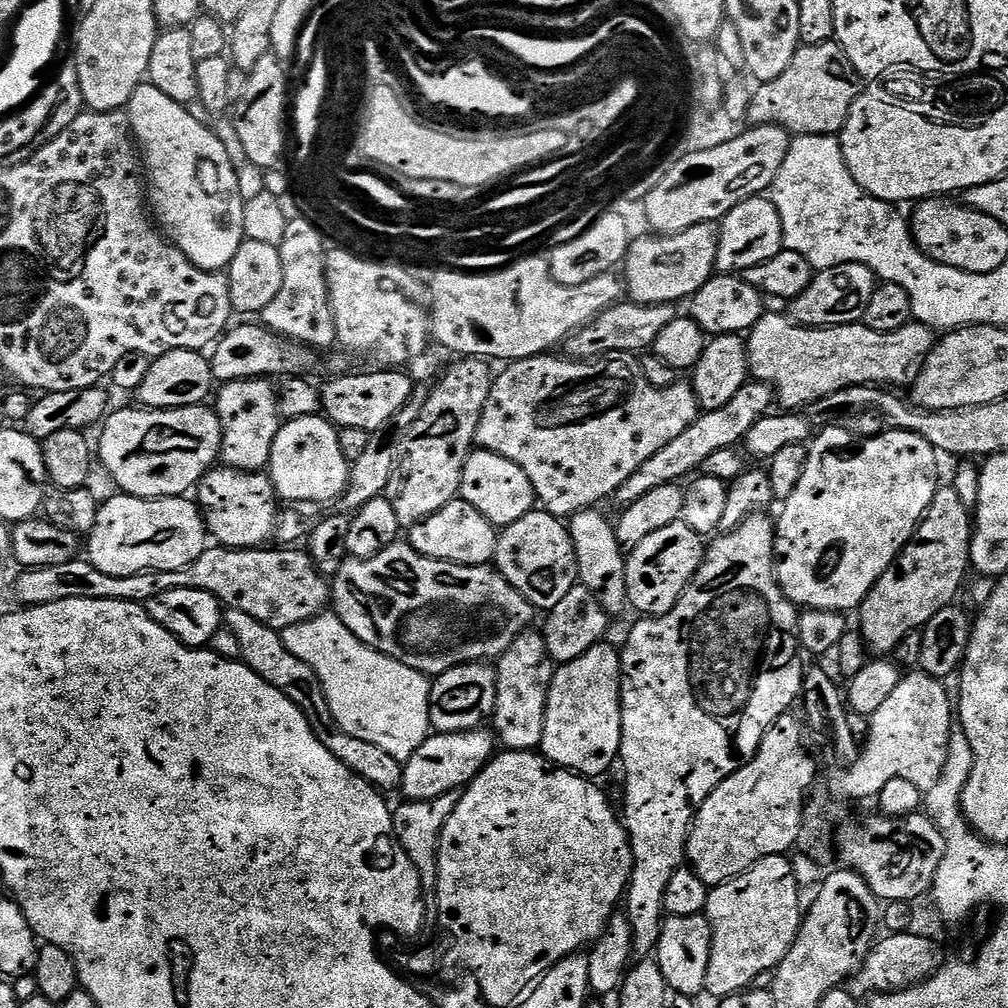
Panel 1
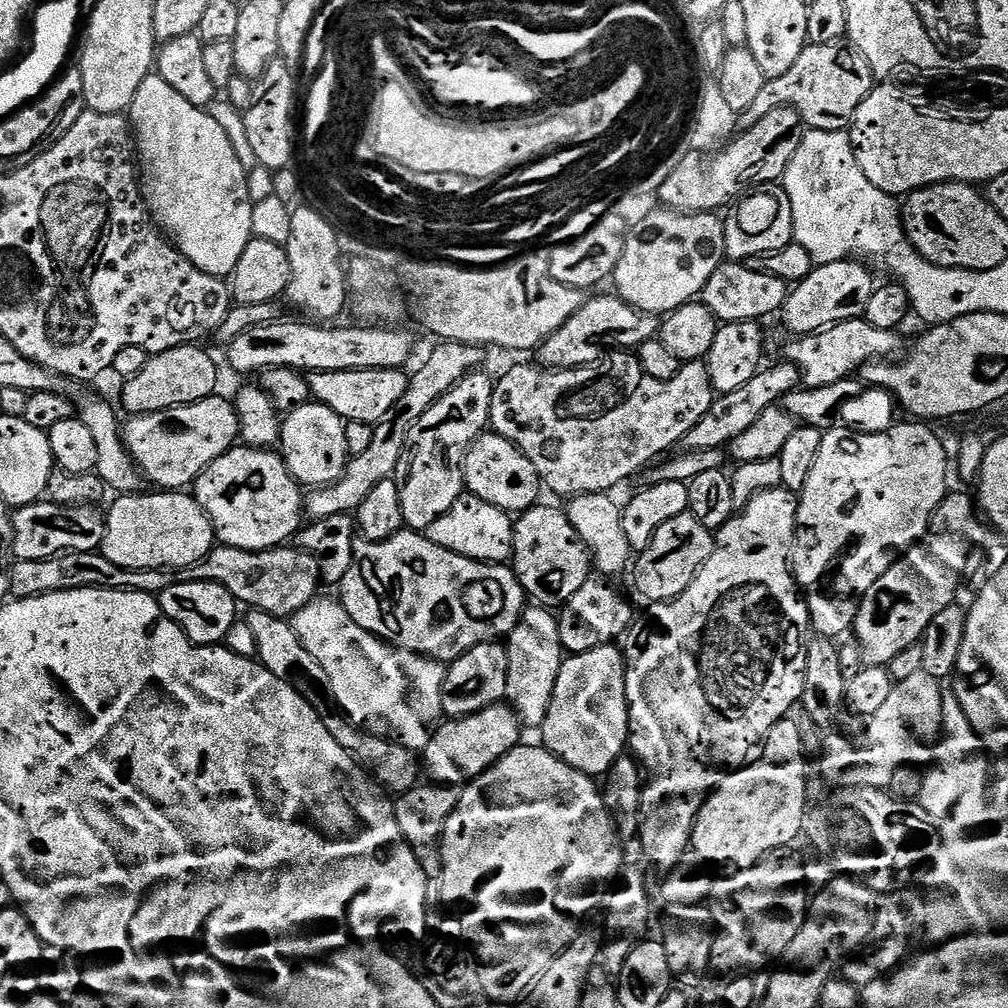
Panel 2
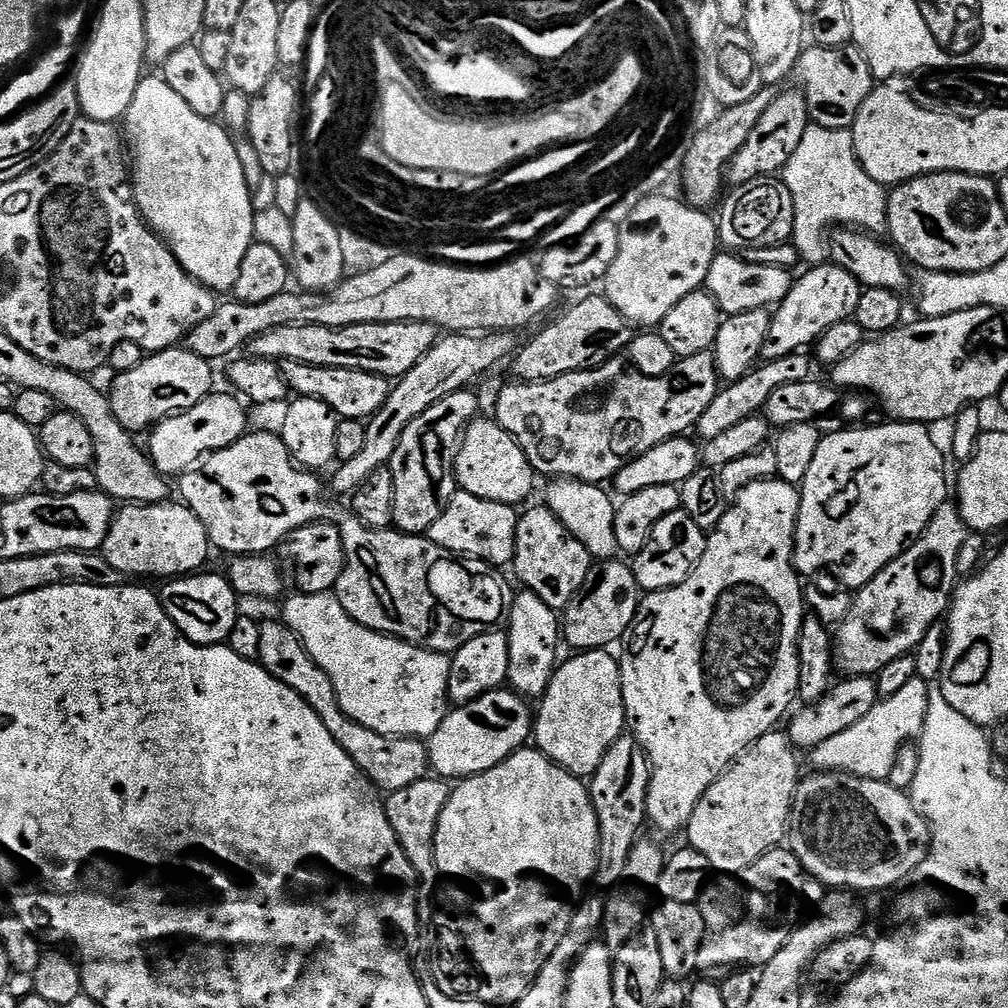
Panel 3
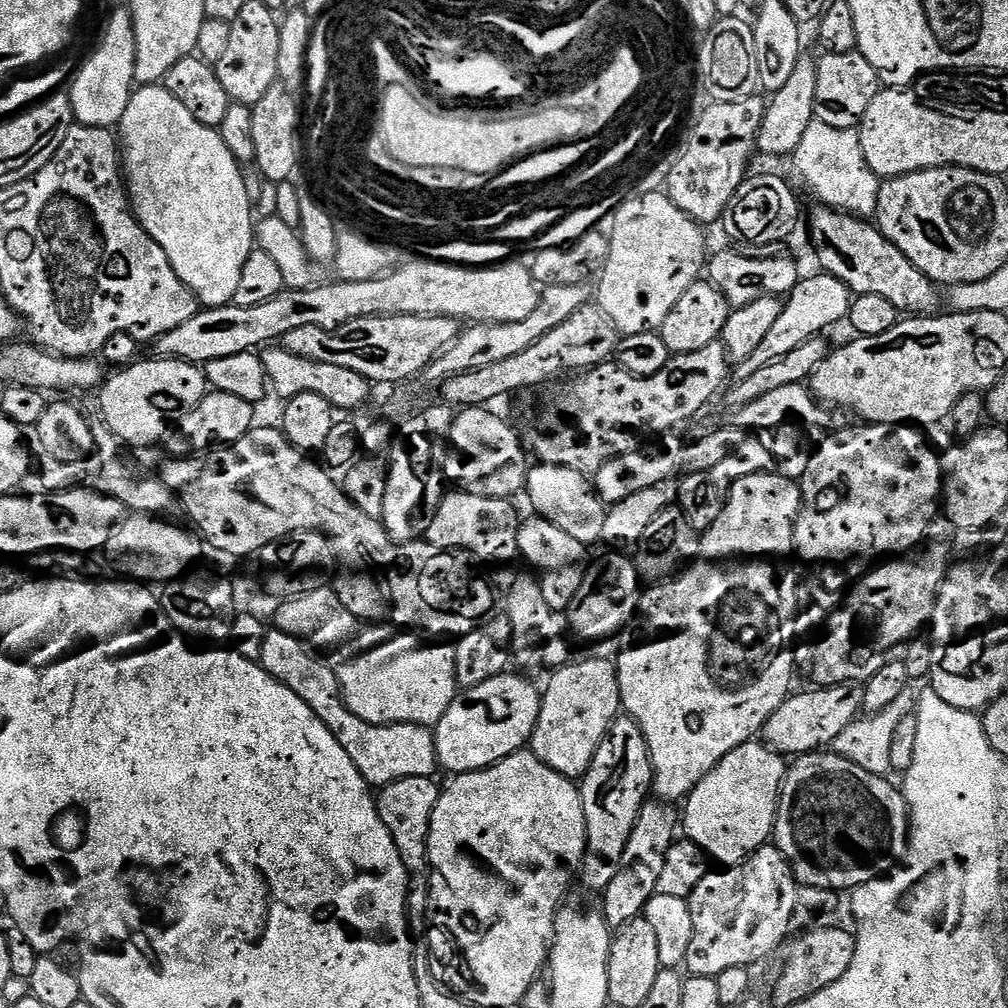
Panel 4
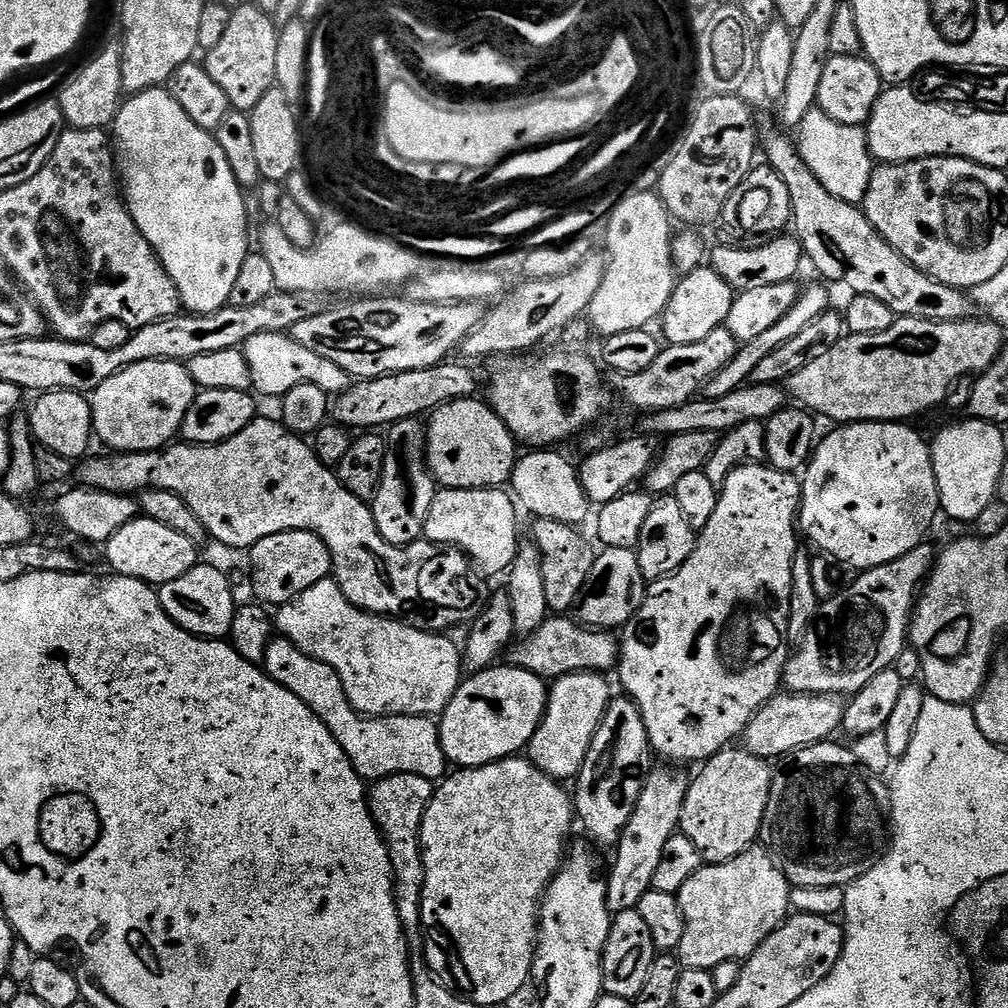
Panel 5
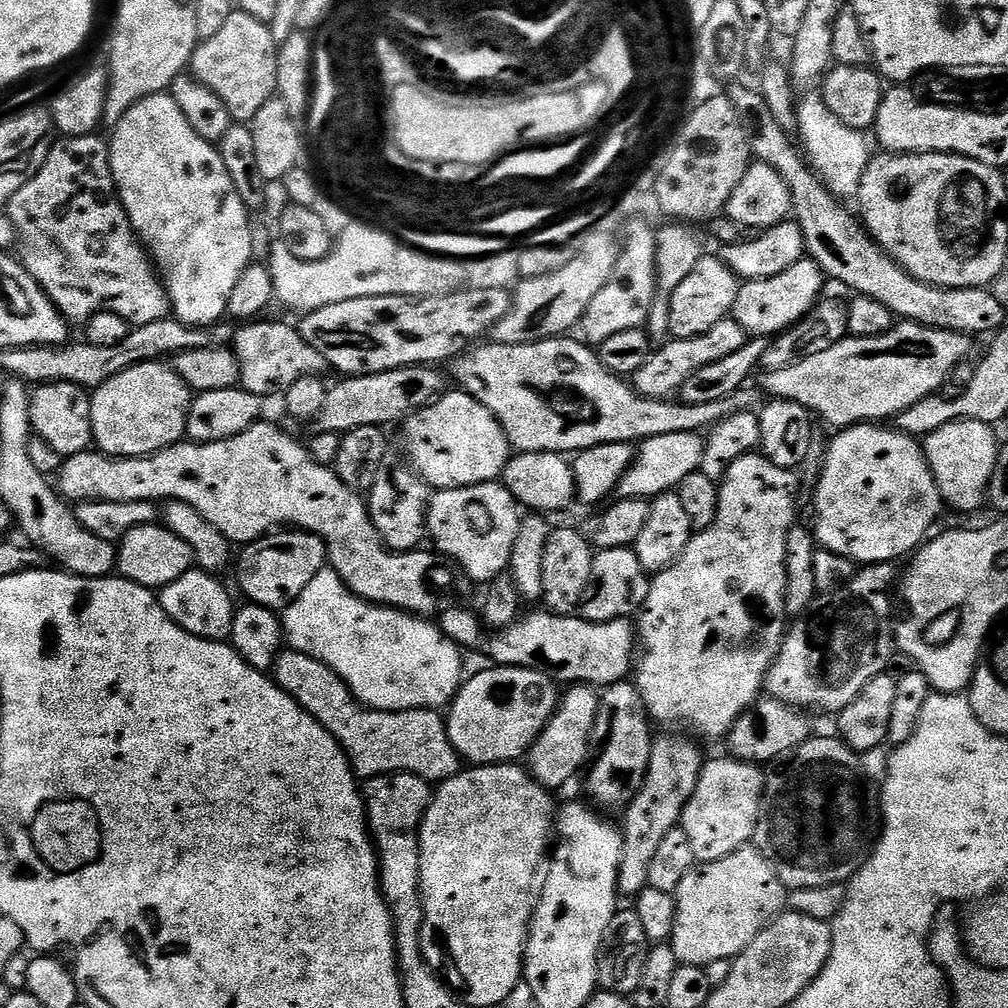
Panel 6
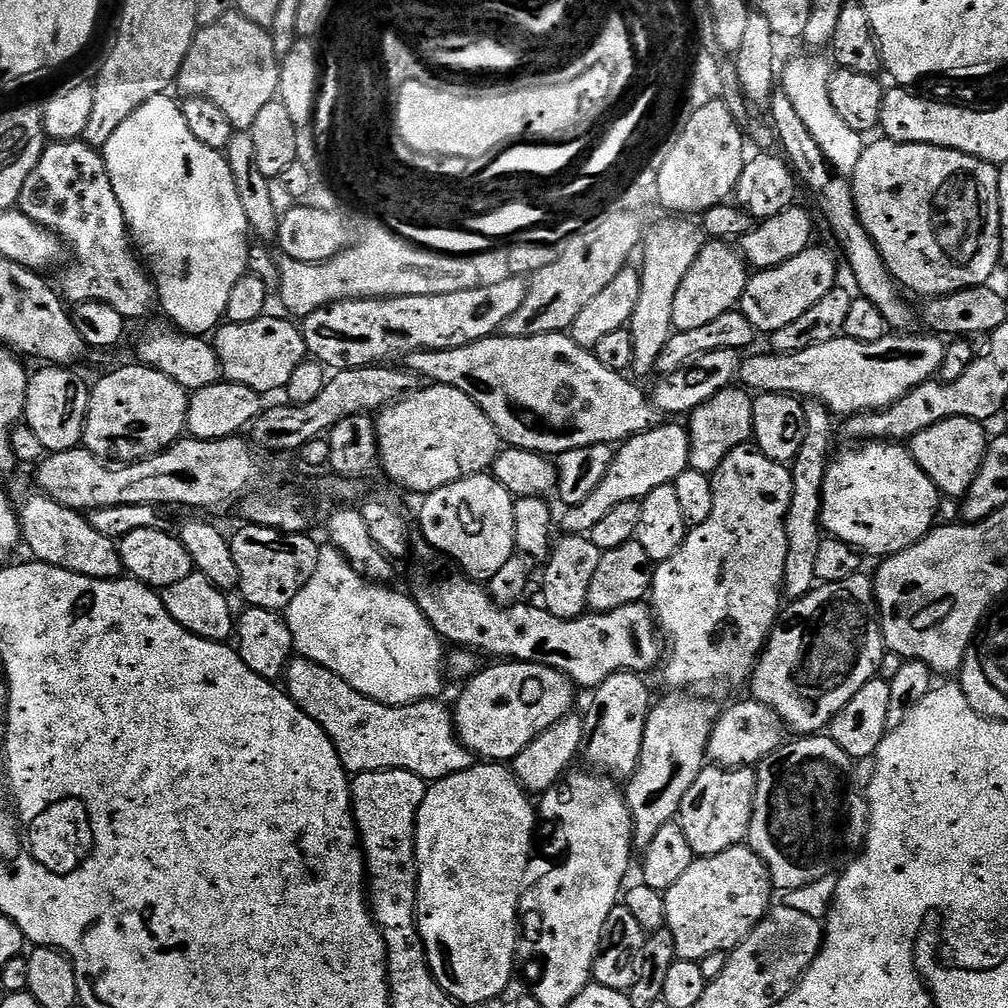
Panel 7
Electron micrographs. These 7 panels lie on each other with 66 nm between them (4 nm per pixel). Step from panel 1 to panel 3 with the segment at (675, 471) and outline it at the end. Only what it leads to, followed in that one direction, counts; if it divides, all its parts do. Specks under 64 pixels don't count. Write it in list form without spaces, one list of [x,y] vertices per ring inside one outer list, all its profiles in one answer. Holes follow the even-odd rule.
[[[793,354],[786,358],[777,360],[764,360],[757,363],[752,371],[747,372],[742,378],[725,383],[720,391],[716,393],[714,402],[706,406],[706,414],[696,423],[695,431],[700,432],[699,439],[707,442],[717,437],[721,437],[726,430],[732,426],[737,426],[751,416],[763,413],[766,406],[766,398],[778,390],[778,386],[786,386],[790,382],[802,382],[813,375],[812,364],[814,360],[808,354]]]

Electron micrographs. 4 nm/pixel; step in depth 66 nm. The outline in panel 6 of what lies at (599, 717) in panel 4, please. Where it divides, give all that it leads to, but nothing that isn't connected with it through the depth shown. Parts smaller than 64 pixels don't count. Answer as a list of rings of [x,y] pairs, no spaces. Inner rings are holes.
[[[587,684],[569,687],[561,695],[550,722],[526,753],[526,768],[533,780],[544,788],[555,790],[570,783],[576,771],[585,767],[590,756],[590,741],[599,705],[600,692]]]

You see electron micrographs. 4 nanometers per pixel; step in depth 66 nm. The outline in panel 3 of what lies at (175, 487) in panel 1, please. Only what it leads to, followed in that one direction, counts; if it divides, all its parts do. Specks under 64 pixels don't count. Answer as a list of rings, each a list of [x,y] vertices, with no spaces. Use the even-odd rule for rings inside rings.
[[[210,394],[193,408],[184,412],[177,412],[174,416],[167,416],[151,429],[146,451],[152,458],[152,464],[166,478],[176,478],[199,465],[204,457],[216,452],[219,448],[230,446],[245,435],[249,427],[248,416],[241,401],[235,395],[216,396]]]

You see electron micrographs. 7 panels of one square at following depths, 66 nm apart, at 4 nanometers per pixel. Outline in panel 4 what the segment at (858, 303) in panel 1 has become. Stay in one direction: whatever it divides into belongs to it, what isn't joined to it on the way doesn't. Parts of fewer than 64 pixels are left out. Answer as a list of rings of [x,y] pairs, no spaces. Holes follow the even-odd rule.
[[[817,271],[817,276],[805,275],[794,286],[794,290],[789,292],[784,300],[784,312],[778,318],[778,322],[774,322],[774,326],[770,326],[770,330],[766,333],[766,338],[762,338],[758,348],[754,350],[754,354],[750,359],[752,368],[761,368],[770,362],[774,362],[778,358],[782,358],[782,354],[788,354],[790,350],[800,346],[802,342],[809,340],[811,336],[818,336],[827,333],[827,328],[832,328],[836,323],[843,321],[848,314],[848,307],[852,304],[853,293],[838,278],[829,276],[827,272]]]

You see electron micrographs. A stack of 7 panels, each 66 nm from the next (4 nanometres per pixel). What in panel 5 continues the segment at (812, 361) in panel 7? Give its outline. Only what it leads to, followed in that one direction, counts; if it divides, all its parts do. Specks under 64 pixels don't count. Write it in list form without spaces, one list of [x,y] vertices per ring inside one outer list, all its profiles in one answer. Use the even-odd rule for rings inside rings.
[[[901,316],[890,330],[869,336],[845,335],[822,358],[814,358],[810,366],[802,366],[798,374],[786,381],[786,392],[799,407],[815,414],[836,420],[837,425],[861,422],[908,422],[911,416],[920,416],[931,408],[945,403],[948,392],[956,380],[986,371],[1000,357],[1006,346],[1004,332],[992,320],[980,318],[960,321],[924,321]]]

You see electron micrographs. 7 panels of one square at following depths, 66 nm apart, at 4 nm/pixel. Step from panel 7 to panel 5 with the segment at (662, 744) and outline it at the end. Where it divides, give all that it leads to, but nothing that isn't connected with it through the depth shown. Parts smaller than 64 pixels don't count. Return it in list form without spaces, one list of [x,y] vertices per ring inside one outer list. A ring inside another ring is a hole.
[[[664,766],[668,768],[653,767],[648,773],[646,782],[642,786],[642,794],[638,798],[638,806],[634,806],[634,814],[630,814],[630,822],[622,830],[622,838],[617,841],[614,847],[616,861],[612,864],[612,869],[607,869],[606,879],[608,889],[606,890],[606,902],[608,911],[615,914],[625,912],[631,908],[639,909],[642,902],[642,894],[646,894],[652,889],[654,873],[658,867],[658,861],[662,858],[662,849],[666,847],[666,841],[670,839],[680,826],[682,818],[682,806],[686,802],[686,794],[690,783],[689,773],[676,766]]]

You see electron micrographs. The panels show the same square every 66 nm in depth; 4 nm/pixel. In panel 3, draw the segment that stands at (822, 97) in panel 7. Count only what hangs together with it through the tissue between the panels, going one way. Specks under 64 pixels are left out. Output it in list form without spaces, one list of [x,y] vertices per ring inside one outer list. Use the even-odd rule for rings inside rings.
[[[808,127],[806,134],[802,134],[802,142],[798,142],[798,150],[794,150],[792,157],[784,165],[782,179],[790,190],[796,215],[791,243],[795,244],[796,251],[799,252],[800,259],[805,265],[815,266],[829,259],[826,233],[833,226],[851,226],[869,234],[883,233],[888,227],[888,192],[885,185],[874,182],[874,178],[870,178],[870,174],[866,174],[866,170],[860,165],[860,159],[854,150],[851,131],[842,128]]]

